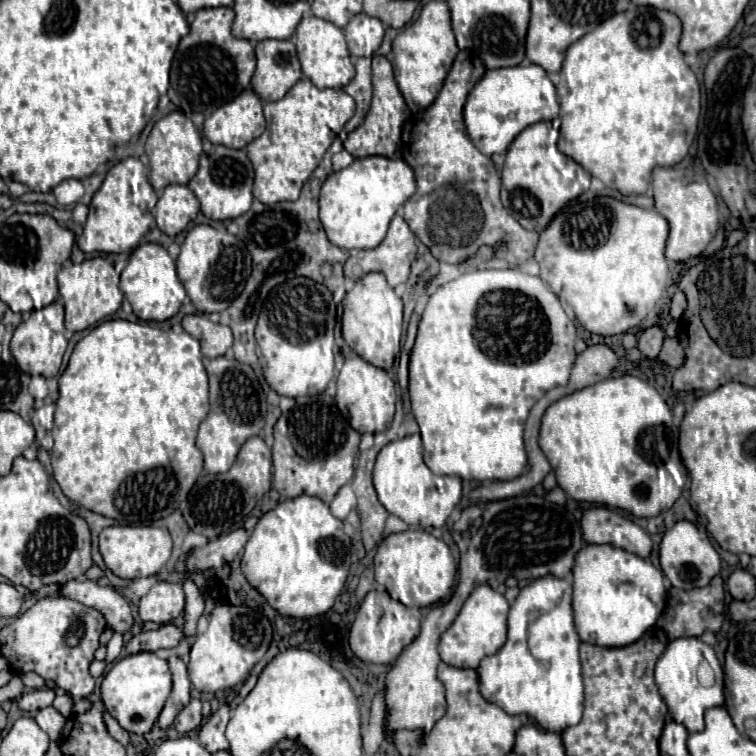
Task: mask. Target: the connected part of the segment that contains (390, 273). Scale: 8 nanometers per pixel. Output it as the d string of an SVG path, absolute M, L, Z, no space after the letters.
M396 214L390 222L386 238L372 250L358 250L352 260L346 264L346 276L356 268L356 276L364 276L368 272L380 272L386 276L388 284L394 288L408 280L410 264L416 258L416 240L406 220Z

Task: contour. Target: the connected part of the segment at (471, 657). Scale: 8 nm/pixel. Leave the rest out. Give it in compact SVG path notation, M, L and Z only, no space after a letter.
M480 584L464 602L454 624L440 636L438 652L442 662L452 664L456 668L478 668L484 656L496 654L506 642L508 608L508 600L500 592L492 590L488 584Z

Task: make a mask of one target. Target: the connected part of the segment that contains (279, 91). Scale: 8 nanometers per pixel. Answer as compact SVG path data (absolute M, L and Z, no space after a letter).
M260 40L256 44L258 66L252 90L264 100L280 100L302 76L296 46L290 40Z

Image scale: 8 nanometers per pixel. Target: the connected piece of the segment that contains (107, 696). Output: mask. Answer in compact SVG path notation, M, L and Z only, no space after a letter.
M140 652L126 658L120 658L112 670L104 676L100 684L100 696L104 708L116 718L116 722L130 734L146 734L152 730L158 714L170 694L172 678L170 668L164 658L154 652Z

